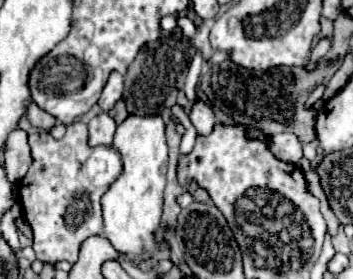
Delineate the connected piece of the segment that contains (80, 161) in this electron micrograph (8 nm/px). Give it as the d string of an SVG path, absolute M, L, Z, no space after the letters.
M75 121L63 139L53 139L47 131L29 135L33 163L25 179L17 183L17 195L25 219L33 229L33 251L39 261L77 263L79 247L87 237L103 235L101 195L119 177L123 163L113 147L87 145L87 125Z

